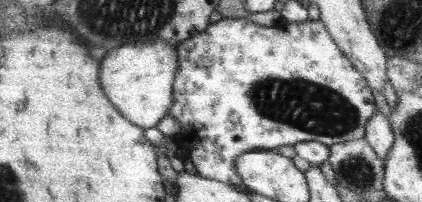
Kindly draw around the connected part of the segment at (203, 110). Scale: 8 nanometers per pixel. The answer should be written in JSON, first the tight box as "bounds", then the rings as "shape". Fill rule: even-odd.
{"bounds":[169,17,376,186],"shape":[[[229,17],[214,22],[208,30],[193,36],[193,39],[180,43],[176,48],[178,52],[179,68],[174,80],[174,101],[169,114],[180,123],[180,131],[174,136],[175,142],[189,152],[189,159],[196,167],[197,172],[203,178],[219,180],[225,184],[243,186],[240,172],[237,170],[237,161],[242,154],[255,150],[275,151],[281,146],[295,146],[301,141],[318,140],[330,147],[334,144],[341,144],[345,141],[360,139],[366,136],[366,128],[369,119],[376,115],[375,96],[371,91],[368,80],[359,72],[356,65],[345,56],[339,45],[331,37],[329,29],[323,21],[309,19],[307,22],[287,22],[287,28],[275,28],[271,25],[259,26],[255,22],[239,17]]]}

